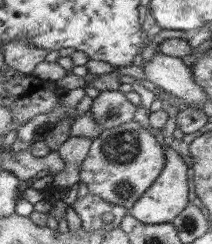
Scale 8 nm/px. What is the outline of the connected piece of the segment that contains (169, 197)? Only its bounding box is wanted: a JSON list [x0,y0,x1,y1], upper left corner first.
[128,144,189,224]

